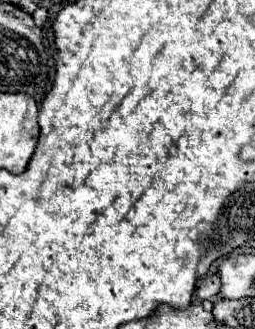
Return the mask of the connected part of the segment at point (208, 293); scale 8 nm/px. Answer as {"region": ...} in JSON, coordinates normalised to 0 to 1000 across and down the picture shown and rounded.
{"region":[[[816,830],[816,842],[784,848],[784,872],[769,872],[761,884],[761,909],[784,909],[784,915],[839,909],[855,884],[863,884],[863,842]]]}

